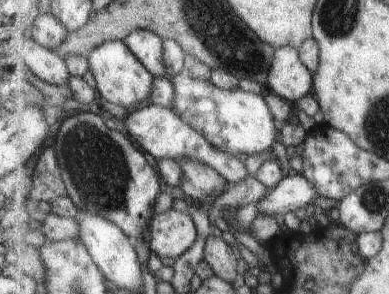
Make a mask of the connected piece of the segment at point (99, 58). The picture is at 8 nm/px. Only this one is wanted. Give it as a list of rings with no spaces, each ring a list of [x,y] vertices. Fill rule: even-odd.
[[[108,40],[98,46],[90,56],[92,71],[98,82],[99,92],[108,100],[126,108],[138,106],[146,100],[152,101],[156,88],[156,75],[140,60],[124,40]]]

